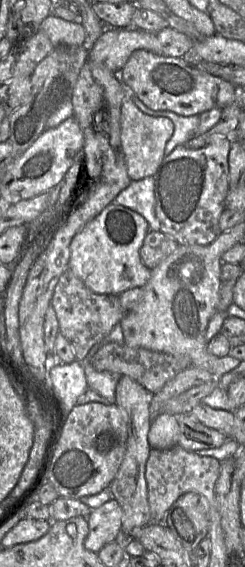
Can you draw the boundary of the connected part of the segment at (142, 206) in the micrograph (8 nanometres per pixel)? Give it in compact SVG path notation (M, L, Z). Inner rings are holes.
M153 176L131 181L114 202L140 214L149 225L150 231L159 232L160 223L155 215L155 180Z

